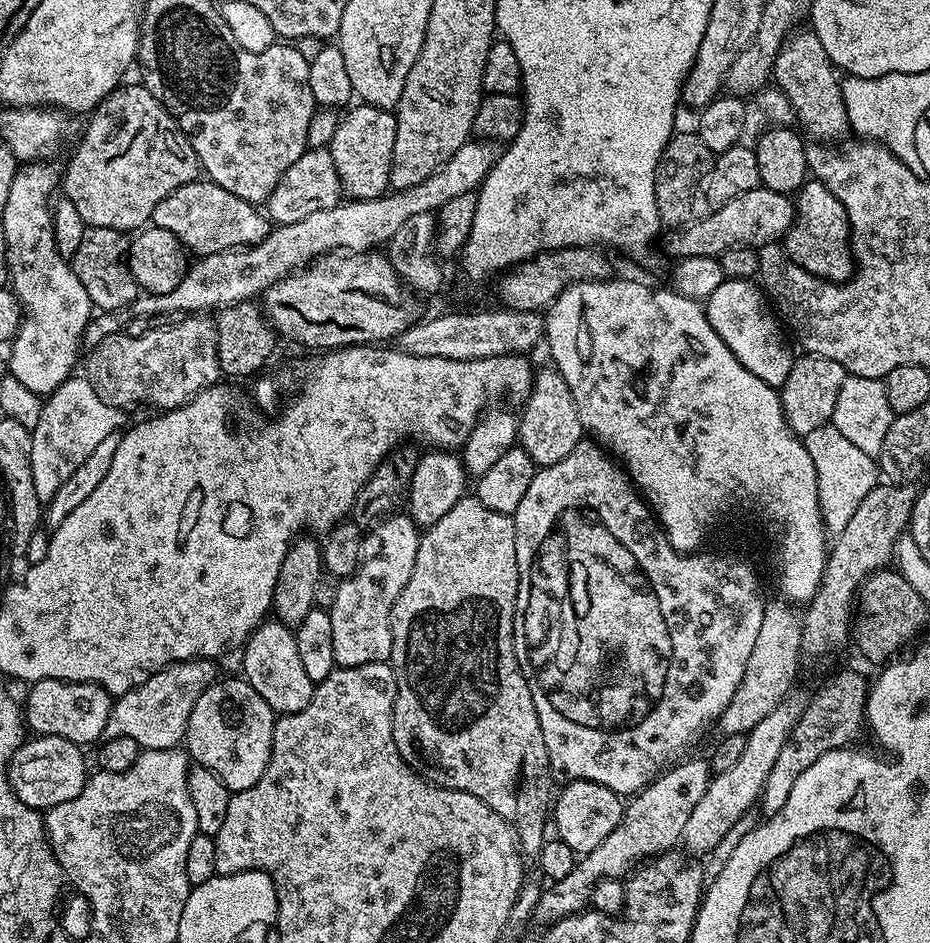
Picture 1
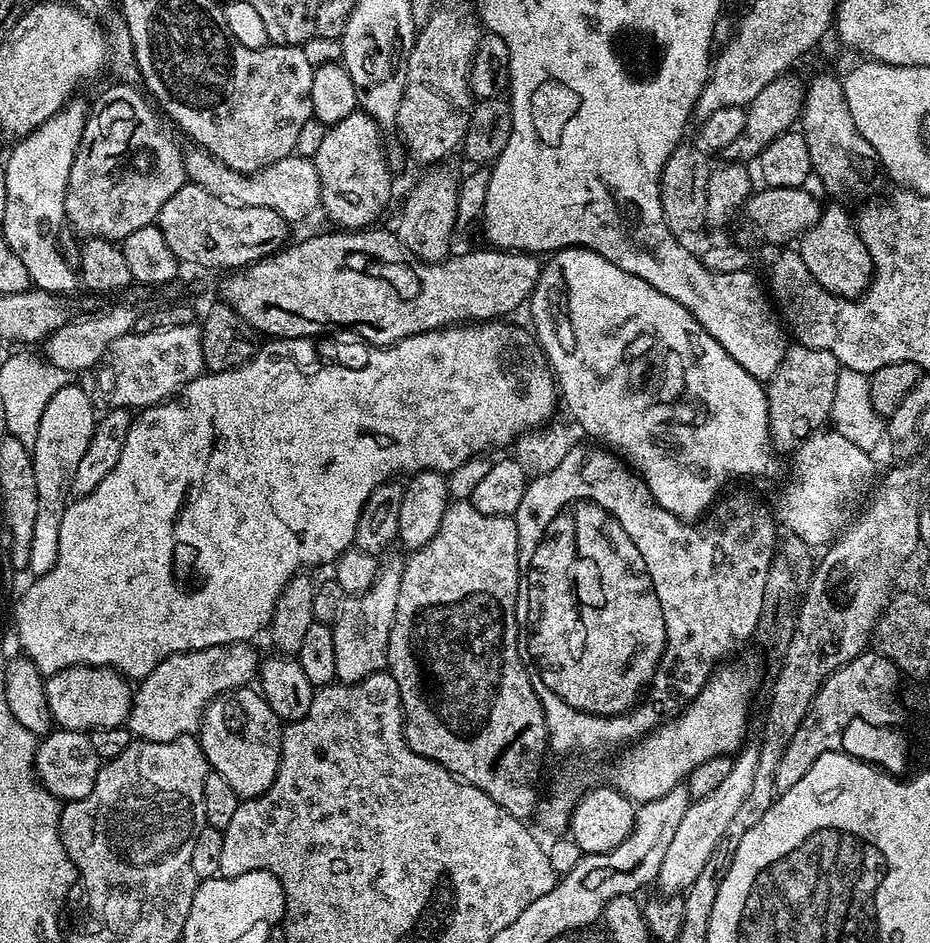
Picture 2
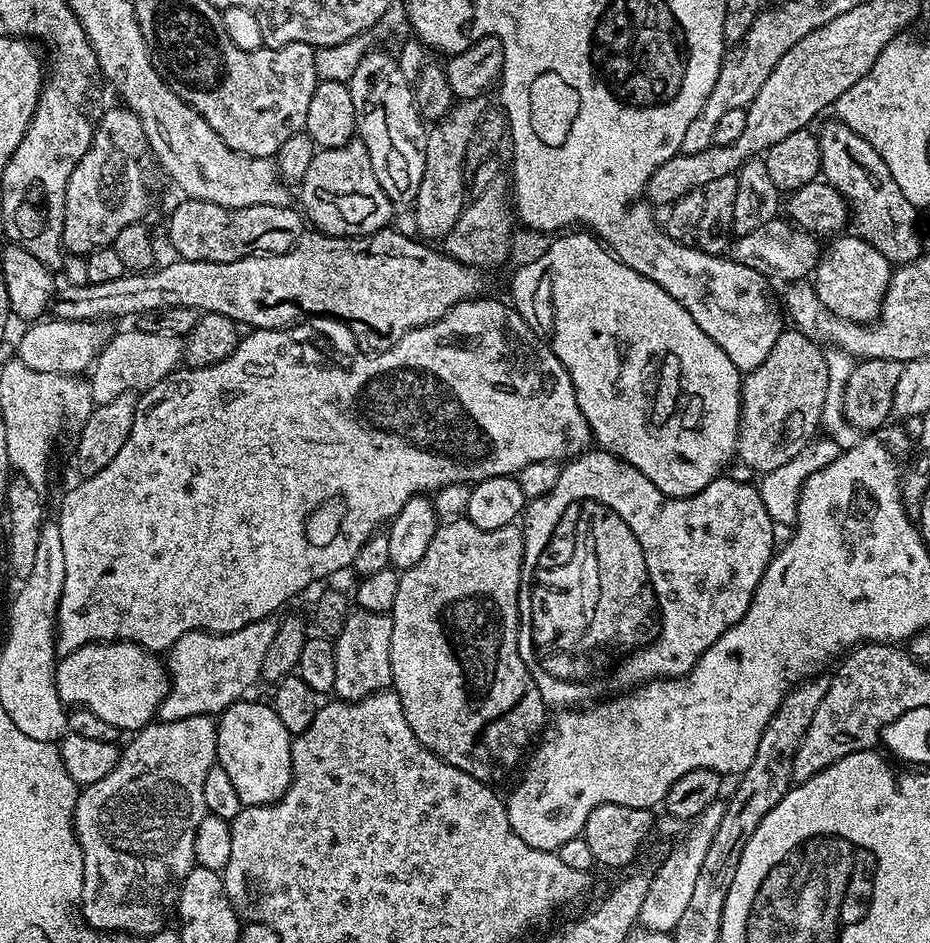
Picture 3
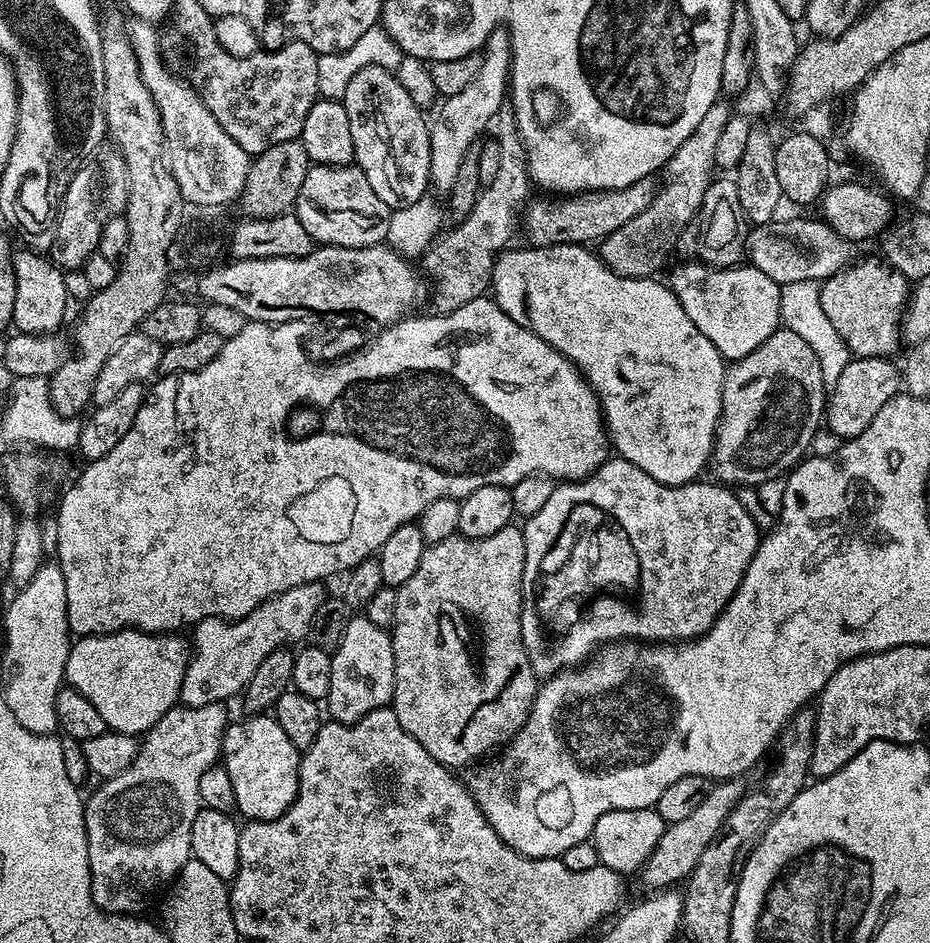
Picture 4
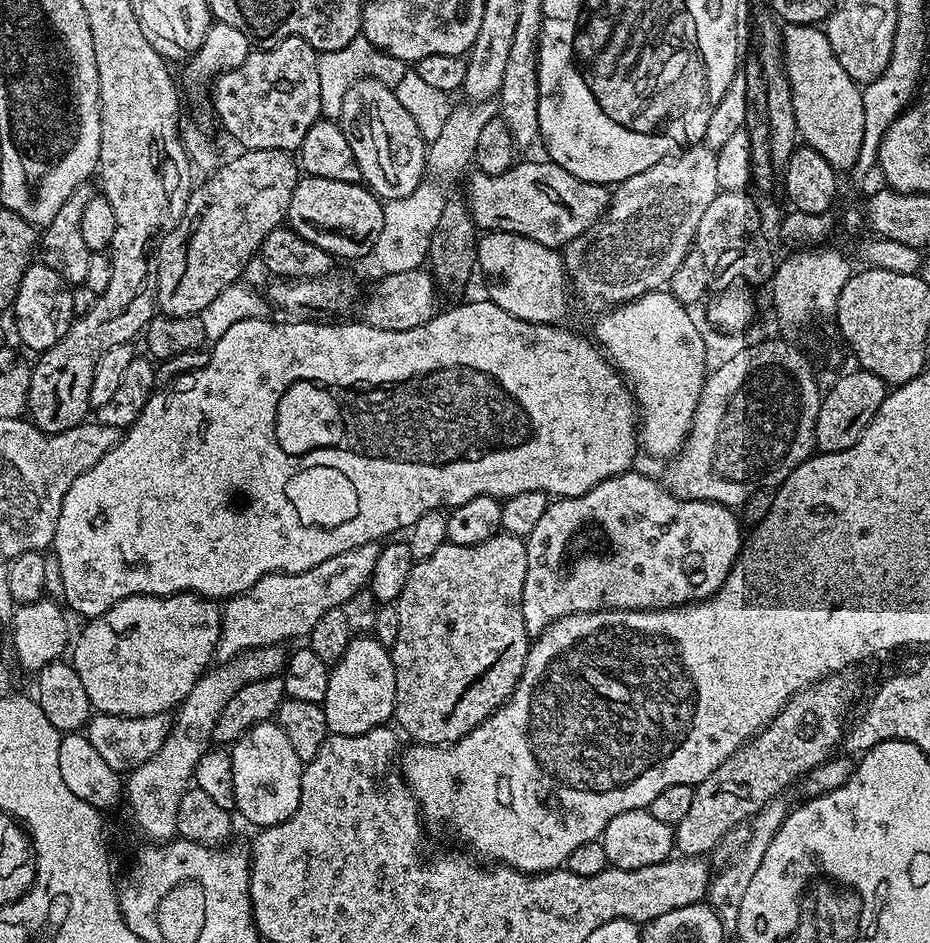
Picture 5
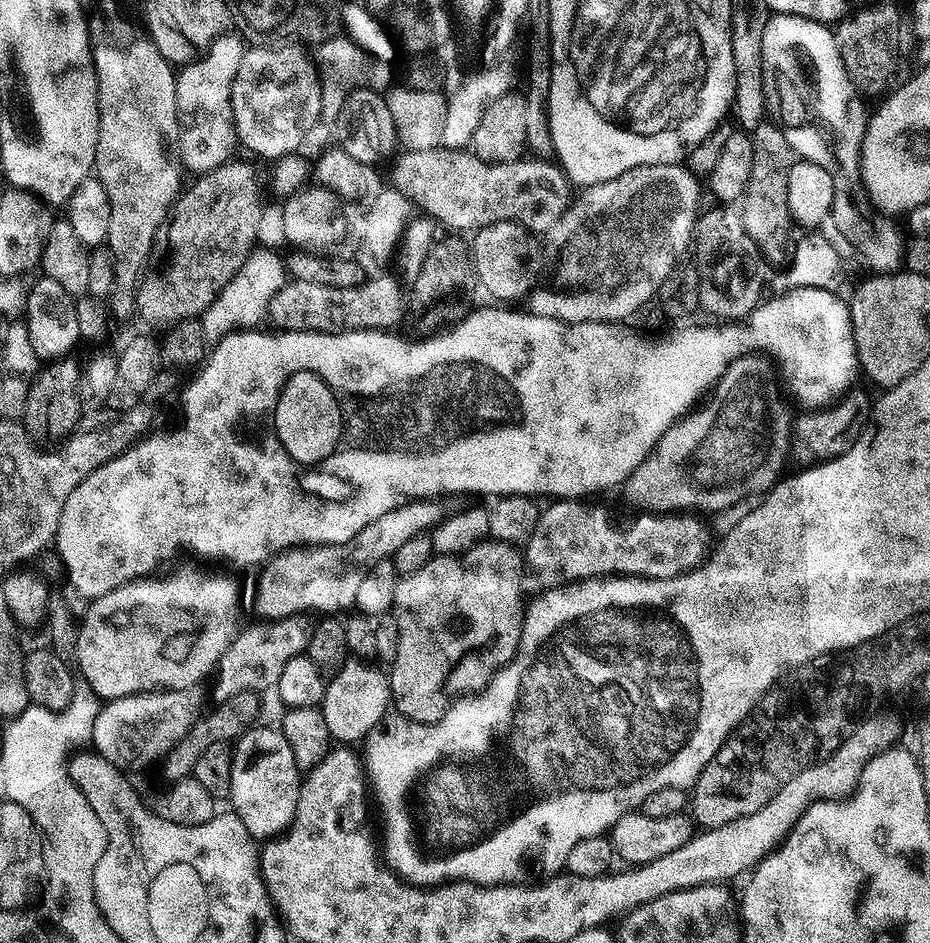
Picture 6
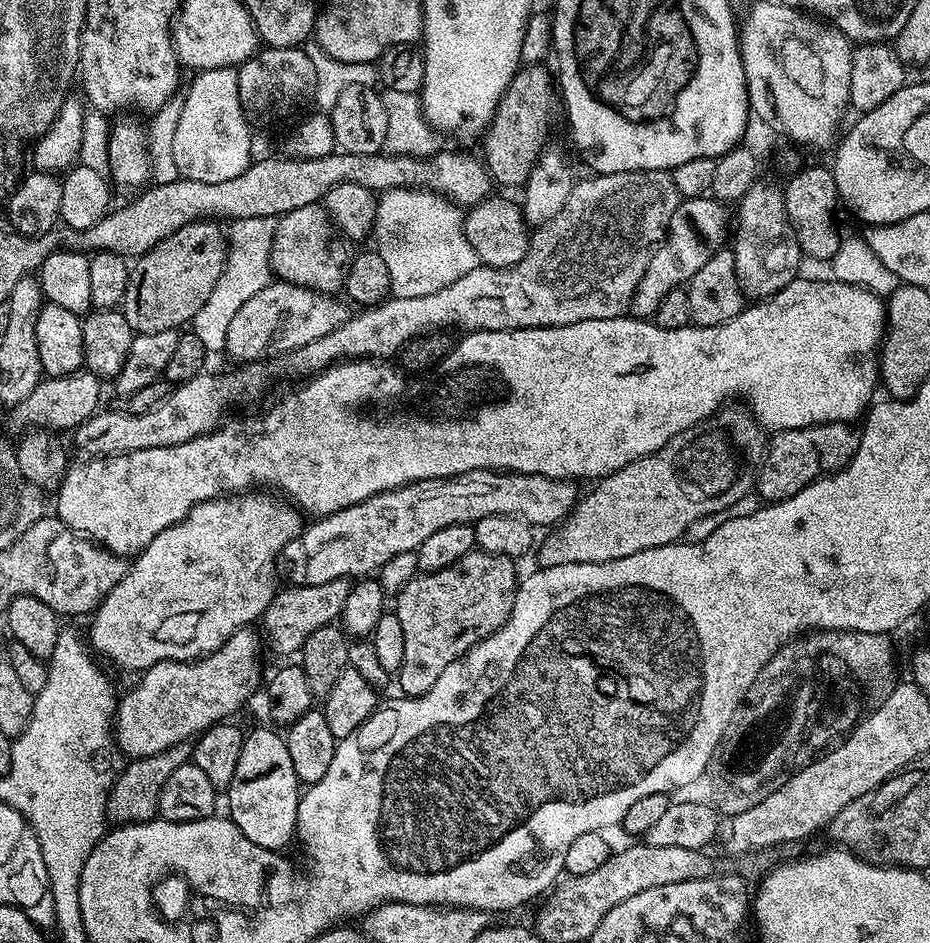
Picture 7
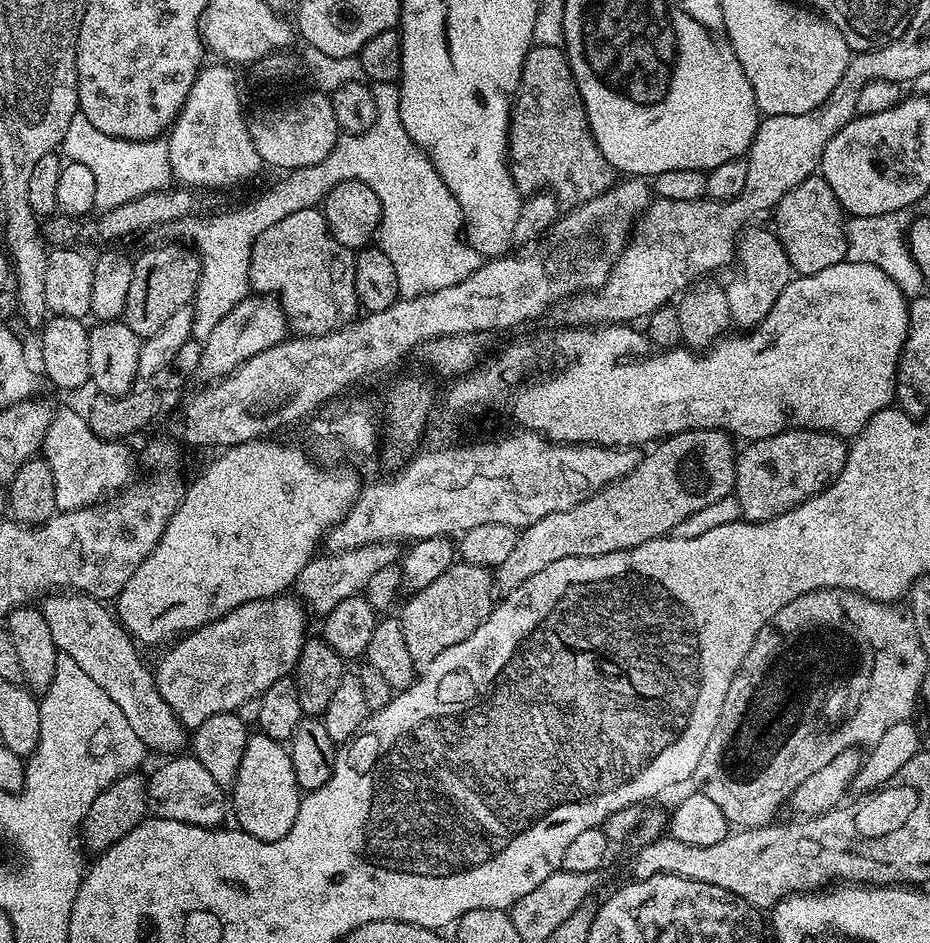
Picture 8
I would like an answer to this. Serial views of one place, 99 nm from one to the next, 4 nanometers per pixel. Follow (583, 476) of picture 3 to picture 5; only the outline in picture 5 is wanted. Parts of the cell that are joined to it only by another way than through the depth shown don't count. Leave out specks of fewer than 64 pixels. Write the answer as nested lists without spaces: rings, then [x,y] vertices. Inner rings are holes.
[[[629,470],[618,474],[617,476],[611,476],[606,478],[606,482],[602,482],[598,486],[594,486],[586,494],[581,496],[565,496],[563,498],[556,498],[551,501],[546,510],[546,514],[542,514],[542,519],[538,522],[538,526],[534,526],[534,530],[526,538],[528,545],[528,569],[526,570],[526,582],[522,586],[522,618],[524,624],[527,626],[529,633],[539,634],[544,631],[546,626],[550,626],[558,618],[563,616],[569,616],[575,612],[598,612],[601,611],[596,604],[568,604],[568,608],[562,608],[562,604],[554,604],[556,600],[552,598],[552,592],[556,592],[558,588],[558,578],[560,580],[566,580],[574,574],[574,568],[586,560],[598,560],[598,562],[610,562],[614,560],[616,556],[622,556],[626,560],[626,564],[634,570],[634,574],[638,572],[640,578],[636,580],[634,576],[634,586],[640,584],[642,588],[650,588],[650,596],[644,594],[644,596],[638,596],[636,594],[630,594],[630,596],[622,596],[618,598],[618,610],[647,610],[650,608],[679,608],[682,604],[691,604],[693,602],[699,602],[701,600],[707,600],[709,596],[720,588],[725,577],[728,576],[729,569],[732,568],[733,561],[740,553],[742,547],[742,536],[740,540],[740,524],[736,521],[736,512],[733,509],[728,508],[724,504],[715,504],[709,500],[683,500],[675,496],[673,492],[669,492],[664,487],[663,483],[659,479],[651,480],[648,476],[643,476],[642,473],[636,472],[637,470]]]

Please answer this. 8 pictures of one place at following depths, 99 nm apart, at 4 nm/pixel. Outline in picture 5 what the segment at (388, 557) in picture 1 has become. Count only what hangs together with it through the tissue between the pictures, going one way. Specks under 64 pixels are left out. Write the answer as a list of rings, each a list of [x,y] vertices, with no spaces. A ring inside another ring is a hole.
[[[372,634],[353,635],[350,646],[346,646],[346,654],[338,663],[331,665],[330,686],[326,686],[326,698],[322,705],[326,714],[326,726],[334,736],[357,736],[370,730],[387,725],[396,714],[396,675],[394,662],[389,648],[382,646]]]

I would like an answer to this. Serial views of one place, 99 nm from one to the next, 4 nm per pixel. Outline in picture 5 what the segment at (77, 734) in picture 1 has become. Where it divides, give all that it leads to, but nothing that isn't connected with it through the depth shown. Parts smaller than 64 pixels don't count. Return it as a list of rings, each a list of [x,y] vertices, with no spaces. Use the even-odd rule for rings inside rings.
[[[179,592],[177,596],[131,596],[114,602],[114,606],[110,606],[110,610],[106,610],[106,614],[91,617],[85,624],[88,625],[81,630],[77,640],[75,637],[74,643],[71,645],[70,663],[72,669],[78,674],[78,678],[82,678],[82,686],[86,689],[93,709],[106,716],[159,716],[179,706],[188,697],[190,690],[194,690],[194,686],[201,676],[209,671],[216,655],[216,643],[220,641],[222,612],[213,601],[190,592]]]

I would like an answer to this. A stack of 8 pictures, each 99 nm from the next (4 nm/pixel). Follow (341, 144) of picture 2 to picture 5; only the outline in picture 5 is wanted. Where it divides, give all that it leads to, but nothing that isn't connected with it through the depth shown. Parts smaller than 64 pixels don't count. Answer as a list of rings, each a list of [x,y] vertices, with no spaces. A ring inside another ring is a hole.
[[[307,174],[301,175],[294,186],[294,194],[290,194],[290,206],[286,217],[287,227],[294,229],[306,242],[314,242],[322,250],[326,250],[334,258],[340,256],[358,256],[364,258],[370,254],[374,240],[383,228],[384,204],[371,188],[360,182],[334,182],[334,178],[318,178]]]

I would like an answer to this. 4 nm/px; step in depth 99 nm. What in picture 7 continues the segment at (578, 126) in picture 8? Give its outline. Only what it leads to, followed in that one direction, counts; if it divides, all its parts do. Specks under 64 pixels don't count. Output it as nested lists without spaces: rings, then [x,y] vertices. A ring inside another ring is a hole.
[[[543,63],[539,64],[524,64],[513,76],[510,86],[504,92],[503,98],[500,100],[500,105],[496,107],[496,113],[491,124],[488,125],[483,133],[484,153],[482,159],[488,169],[488,175],[497,185],[505,184],[508,188],[519,189],[525,185],[533,167],[536,165],[536,160],[540,156],[546,145],[549,143],[548,127],[555,122],[556,119],[561,119],[562,116],[562,100],[558,95],[557,89],[554,87],[554,76],[544,69]]]

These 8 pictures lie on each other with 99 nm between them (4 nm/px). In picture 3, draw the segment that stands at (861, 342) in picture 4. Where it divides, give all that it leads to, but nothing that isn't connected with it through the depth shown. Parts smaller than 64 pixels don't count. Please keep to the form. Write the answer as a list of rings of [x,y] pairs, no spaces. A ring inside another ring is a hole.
[[[837,235],[831,241],[832,253],[829,256],[827,253],[816,266],[814,287],[826,310],[843,320],[869,325],[879,317],[894,268],[885,256],[878,254],[878,250],[874,250],[874,246],[867,244],[861,236],[848,235]]]

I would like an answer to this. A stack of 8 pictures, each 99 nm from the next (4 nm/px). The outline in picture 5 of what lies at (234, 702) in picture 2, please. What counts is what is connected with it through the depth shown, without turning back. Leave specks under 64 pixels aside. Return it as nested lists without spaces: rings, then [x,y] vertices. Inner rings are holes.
[[[269,722],[254,726],[236,739],[230,748],[234,766],[235,811],[241,812],[257,829],[286,822],[300,805],[304,765],[290,746],[279,724]]]

